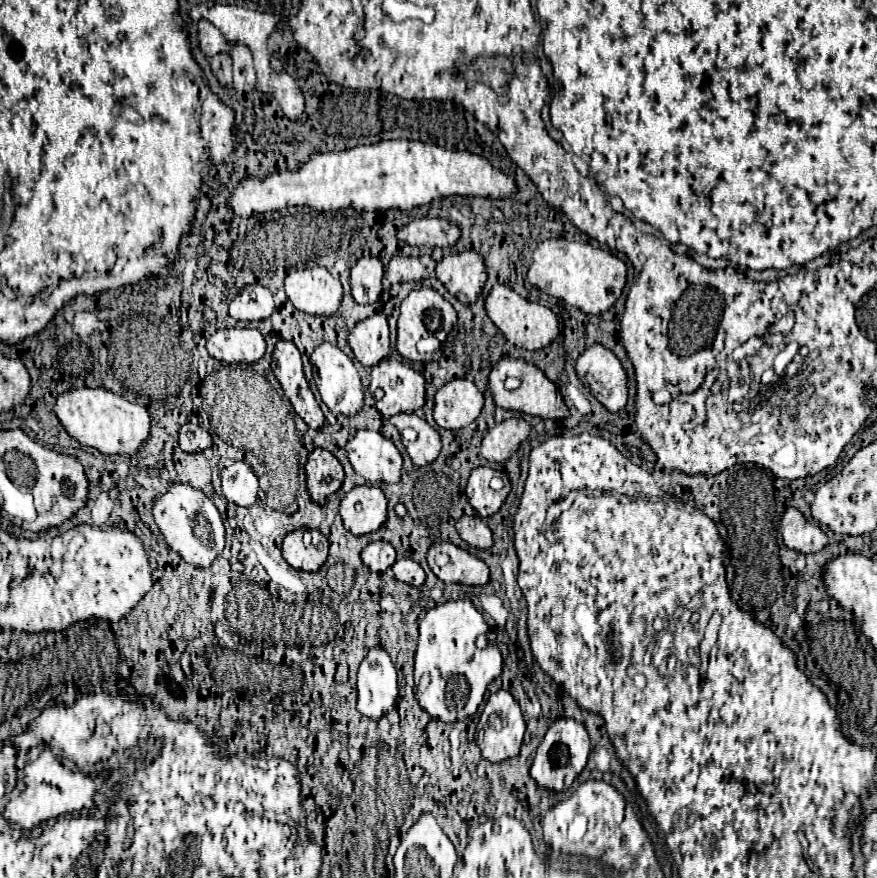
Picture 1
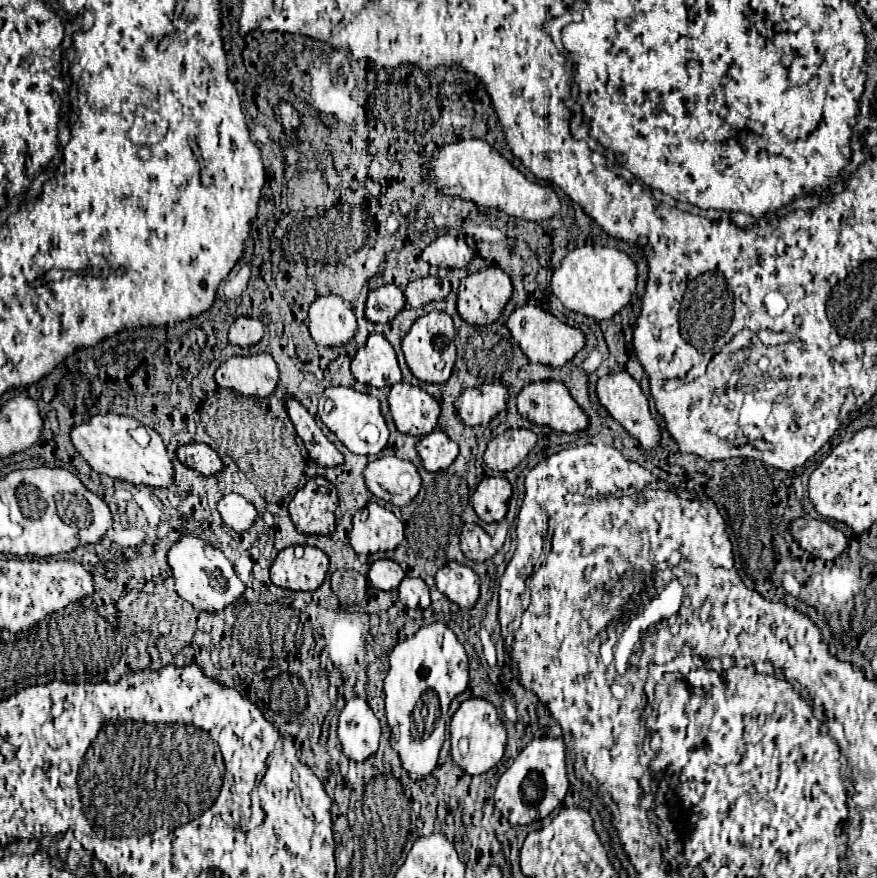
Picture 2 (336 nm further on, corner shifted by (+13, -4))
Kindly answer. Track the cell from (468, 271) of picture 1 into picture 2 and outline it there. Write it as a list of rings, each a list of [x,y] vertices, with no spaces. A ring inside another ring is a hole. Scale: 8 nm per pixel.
[[[487,268],[461,280],[457,310],[467,324],[491,324],[501,316],[511,296],[511,278],[499,268]]]

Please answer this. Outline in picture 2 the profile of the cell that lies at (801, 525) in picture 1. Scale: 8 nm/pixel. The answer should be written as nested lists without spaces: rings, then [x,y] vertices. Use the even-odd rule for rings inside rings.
[[[797,518],[791,524],[791,534],[803,550],[825,560],[841,556],[849,544],[849,538],[825,520]]]

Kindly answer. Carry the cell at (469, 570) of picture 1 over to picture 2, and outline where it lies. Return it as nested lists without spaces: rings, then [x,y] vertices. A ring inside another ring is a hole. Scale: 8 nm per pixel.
[[[449,562],[435,574],[439,592],[443,592],[461,610],[469,610],[475,606],[475,602],[479,598],[477,580],[479,580],[477,574],[459,562]]]

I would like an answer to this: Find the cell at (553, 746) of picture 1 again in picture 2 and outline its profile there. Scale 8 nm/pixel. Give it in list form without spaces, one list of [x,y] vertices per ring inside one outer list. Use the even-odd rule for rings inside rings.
[[[561,738],[531,740],[515,762],[501,774],[495,788],[495,806],[513,824],[531,824],[549,816],[565,798],[569,788],[565,770],[565,744]]]

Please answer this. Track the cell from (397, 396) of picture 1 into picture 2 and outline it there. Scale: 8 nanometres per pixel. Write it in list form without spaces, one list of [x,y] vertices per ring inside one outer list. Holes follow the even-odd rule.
[[[399,382],[391,388],[389,408],[397,430],[411,436],[433,432],[441,414],[439,402],[409,382]]]

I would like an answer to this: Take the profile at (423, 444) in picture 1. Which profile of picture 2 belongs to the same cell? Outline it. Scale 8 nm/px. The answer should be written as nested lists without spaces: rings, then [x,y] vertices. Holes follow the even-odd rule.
[[[433,430],[431,434],[423,436],[417,450],[419,450],[419,456],[423,460],[423,466],[429,472],[449,468],[459,454],[457,442],[449,440],[449,436],[441,430]]]

